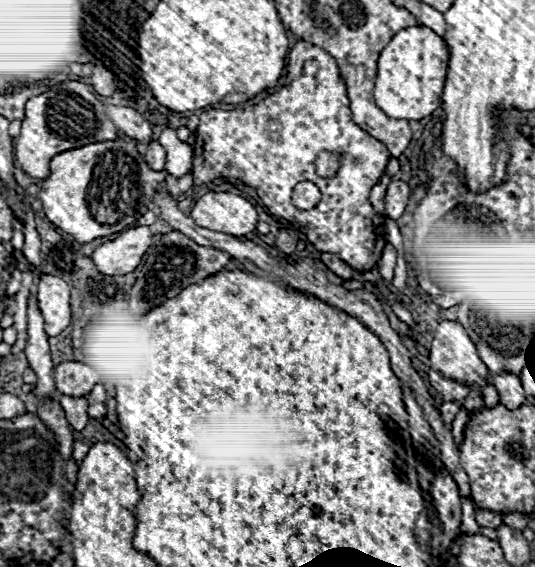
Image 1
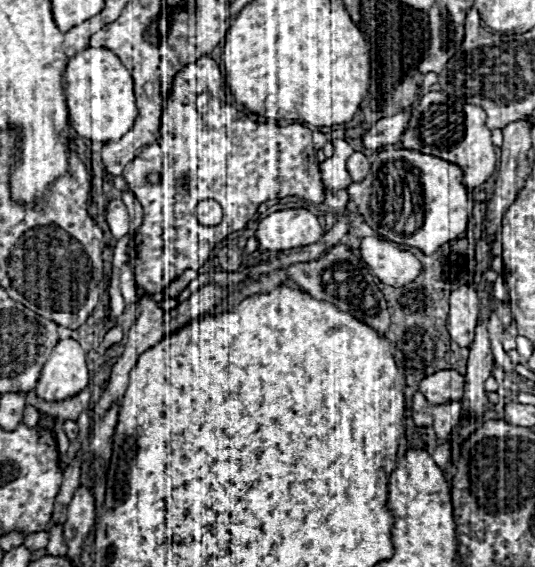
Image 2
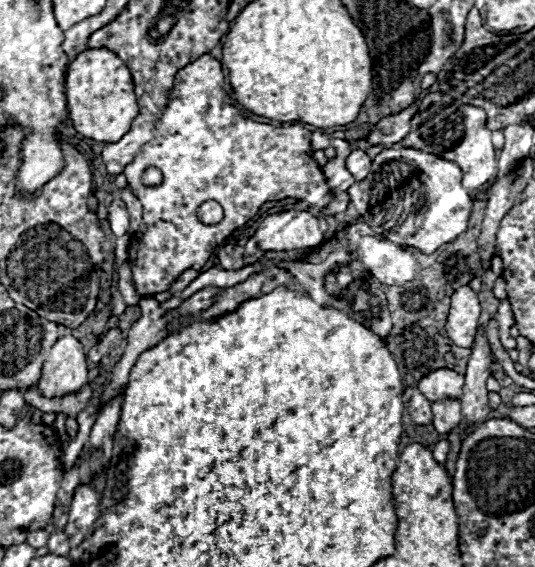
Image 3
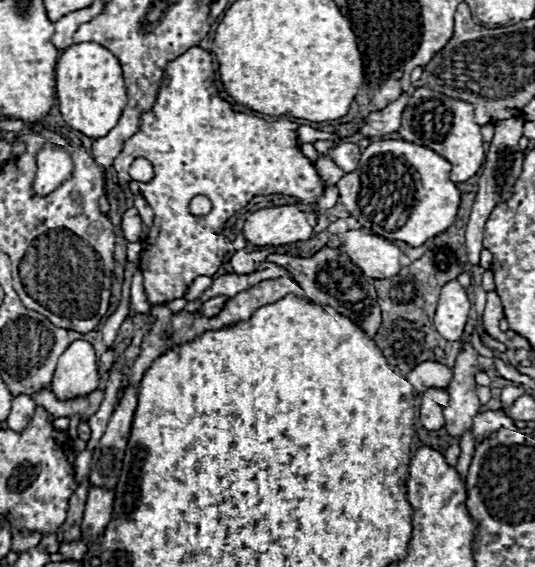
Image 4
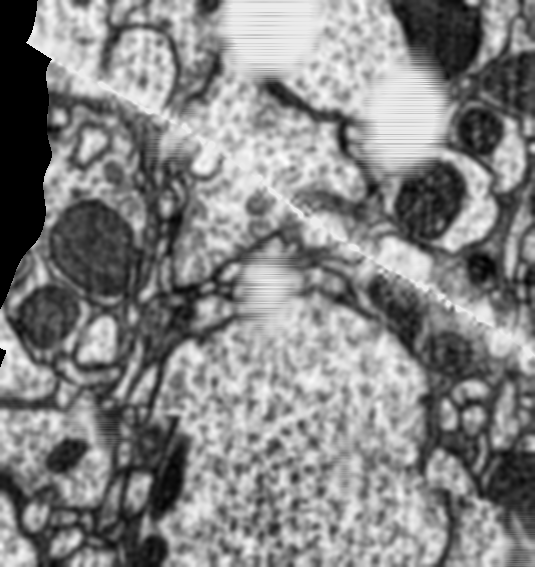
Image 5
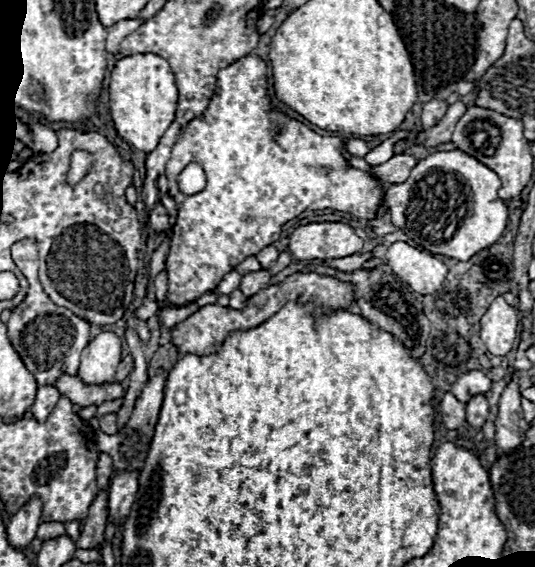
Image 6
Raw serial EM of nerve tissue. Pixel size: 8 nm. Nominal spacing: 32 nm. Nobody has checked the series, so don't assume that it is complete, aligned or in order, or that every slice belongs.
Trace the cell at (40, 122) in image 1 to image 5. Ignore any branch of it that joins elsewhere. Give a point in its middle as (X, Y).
(495, 138)

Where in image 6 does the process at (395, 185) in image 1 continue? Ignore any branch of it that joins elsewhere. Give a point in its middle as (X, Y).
(159, 220)

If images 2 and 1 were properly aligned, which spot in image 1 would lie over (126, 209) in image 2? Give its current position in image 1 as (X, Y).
(386, 189)

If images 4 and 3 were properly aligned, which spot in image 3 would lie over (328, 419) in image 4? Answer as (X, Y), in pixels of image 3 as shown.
(316, 412)

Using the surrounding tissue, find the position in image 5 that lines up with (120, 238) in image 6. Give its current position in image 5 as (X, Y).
(127, 218)

